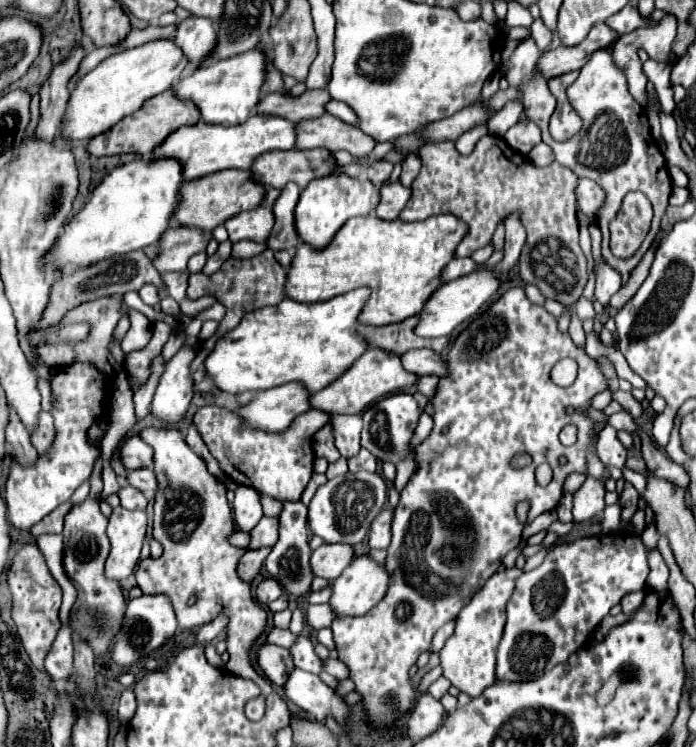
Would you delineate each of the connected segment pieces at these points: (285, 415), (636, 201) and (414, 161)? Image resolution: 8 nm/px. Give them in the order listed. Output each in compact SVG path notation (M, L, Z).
M299 381L261 391L251 403L237 409L237 415L249 421L255 429L285 431L293 419L313 409L309 405L311 393Z
M629 193L623 199L619 215L611 221L611 253L615 257L631 257L645 239L653 219L653 209L643 193Z
M409 153L409 157L405 157L405 161L403 161L403 173L399 177L401 183L403 185L411 185L413 179L417 177L419 169L421 169L421 157L419 157L419 153Z

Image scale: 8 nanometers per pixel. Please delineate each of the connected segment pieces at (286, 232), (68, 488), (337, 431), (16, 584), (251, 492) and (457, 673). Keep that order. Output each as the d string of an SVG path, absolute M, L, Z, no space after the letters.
M287 183L285 189L281 191L281 195L277 197L275 205L273 205L275 227L273 227L273 233L269 235L269 239L265 243L273 251L295 249L299 245L299 237L297 237L295 223L293 223L293 209L297 205L299 193L301 191L295 183Z
M73 363L57 371L57 377L53 379L51 387L55 397L53 417L57 427L57 439L53 443L53 449L45 455L39 455L33 469L11 463L9 479L5 483L7 519L17 531L29 531L55 507L71 501L75 489L91 475L95 457L99 455L99 447L89 447L87 431L95 419L105 415L109 377L91 365Z
M345 415L345 417L333 417L331 421L333 425L333 437L335 437L335 447L339 449L339 453L343 457L353 457L359 453L361 445L359 445L359 435L361 435L361 415Z
M25 545L9 567L9 589L13 595L13 621L17 625L21 643L37 669L43 669L43 659L57 635L59 607L61 607L61 587L47 569L45 557L35 545Z
M237 487L235 501L233 501L233 517L235 517L235 525L241 531L251 531L259 523L259 519L263 517L263 511L255 489Z
M519 567L513 569L499 569L483 587L481 593L473 595L469 605L461 609L457 615L457 625L455 633L447 639L445 647L441 649L441 667L443 675L463 693L469 697L479 697L485 687L493 685L497 681L495 677L495 653L497 645L503 637L503 627L505 627L505 605L509 597L513 595L513 587L517 577L523 571Z

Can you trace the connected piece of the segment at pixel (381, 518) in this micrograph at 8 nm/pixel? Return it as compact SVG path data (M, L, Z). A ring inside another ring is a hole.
M383 509L377 519L373 521L371 525L371 531L369 531L369 547L371 549L385 549L389 547L389 541L391 541L391 519L393 519L393 513Z

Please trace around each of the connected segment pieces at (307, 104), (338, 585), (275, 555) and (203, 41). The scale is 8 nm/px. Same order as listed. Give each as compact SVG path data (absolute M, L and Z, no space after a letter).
M307 89L299 97L289 93L267 93L259 101L257 109L259 113L273 113L299 123L325 115L325 103L329 103L329 99L331 95L325 89Z
M369 553L355 555L353 561L349 563L349 569L345 569L345 573L341 573L341 577L337 577L337 581L333 581L333 595L331 595L329 603L333 605L337 617L365 615L369 609L373 609L385 597L389 581L391 581L391 577L389 577L385 563L377 563Z
M283 501L283 509L279 513L279 541L273 545L271 553L265 559L265 567L273 579L277 579L289 595L301 597L309 591L313 573L309 569L309 529L307 529L307 507L301 501Z
M187 17L179 23L173 41L177 41L177 47L183 49L185 57L189 57L191 67L201 65L215 45L213 21L203 17Z

